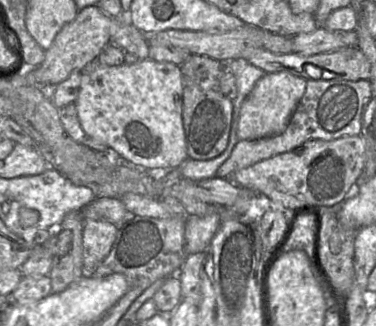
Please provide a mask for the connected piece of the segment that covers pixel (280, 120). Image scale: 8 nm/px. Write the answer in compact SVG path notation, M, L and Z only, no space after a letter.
M289 72L265 73L242 103L237 124L238 141L282 134L305 93L306 81Z

